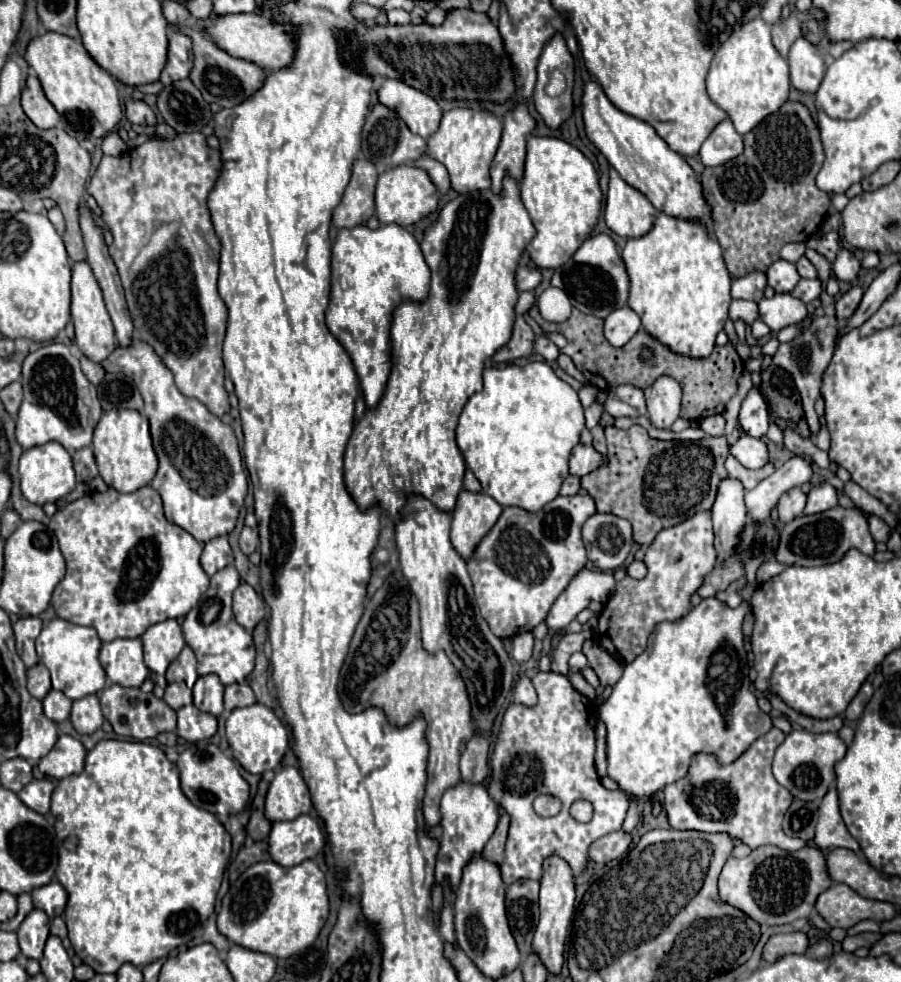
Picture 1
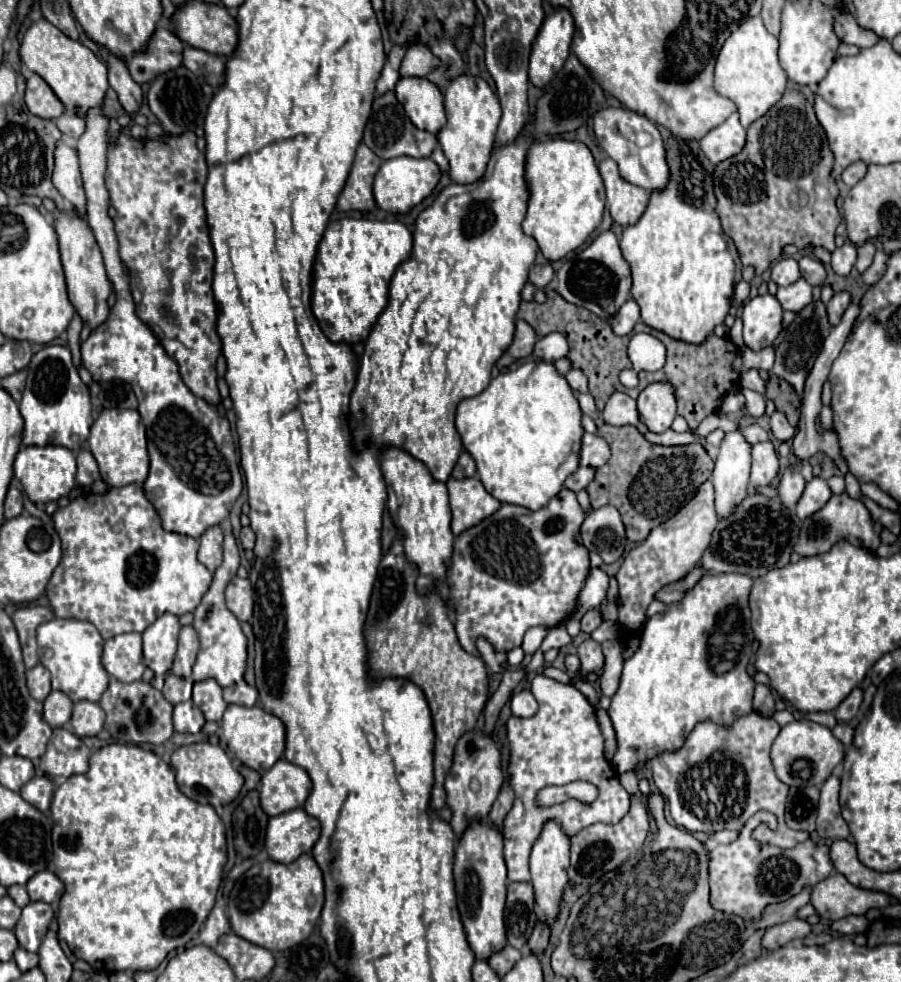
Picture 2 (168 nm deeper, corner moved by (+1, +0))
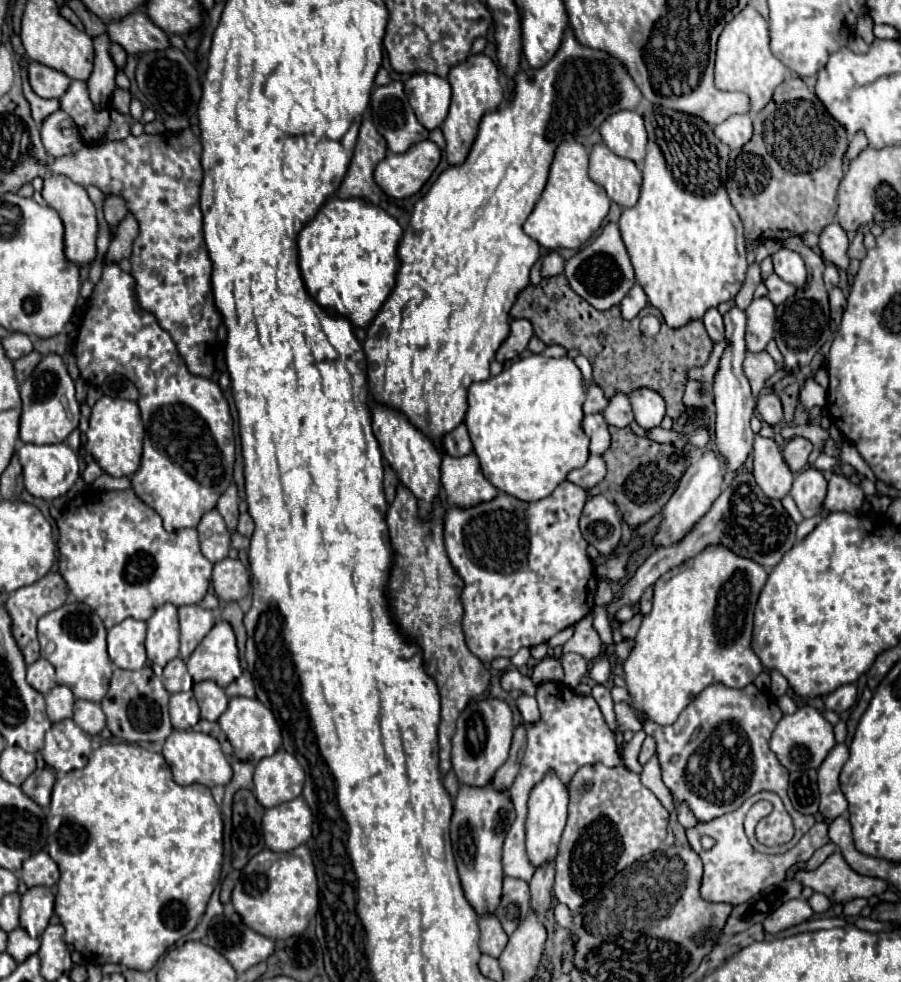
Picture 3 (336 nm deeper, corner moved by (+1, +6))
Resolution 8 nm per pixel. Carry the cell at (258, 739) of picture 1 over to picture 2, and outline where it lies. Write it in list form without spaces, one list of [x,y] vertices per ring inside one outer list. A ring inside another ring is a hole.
[[[229,705],[222,717],[220,741],[226,743],[228,755],[241,761],[245,767],[265,773],[275,765],[275,761],[283,755],[285,749],[285,725],[279,717],[263,711],[261,707],[241,707]]]

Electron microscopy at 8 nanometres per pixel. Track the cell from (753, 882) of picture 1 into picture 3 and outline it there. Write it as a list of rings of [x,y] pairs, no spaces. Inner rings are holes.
[[[763,791],[755,794],[751,799],[747,799],[747,803],[743,803],[743,807],[737,807],[735,811],[729,811],[727,815],[721,815],[719,819],[707,821],[707,823],[699,823],[691,829],[687,829],[687,841],[693,847],[693,851],[701,857],[703,861],[703,881],[701,881],[701,897],[705,901],[713,901],[713,903],[729,903],[729,905],[739,905],[745,903],[747,899],[755,899],[757,895],[768,888],[779,887],[779,883],[785,879],[785,871],[799,861],[807,861],[815,849],[819,849],[821,845],[829,843],[827,837],[827,823],[815,823],[803,837],[801,841],[789,849],[787,853],[781,855],[763,855],[759,851],[755,851],[751,847],[751,843],[747,841],[747,835],[743,831],[743,813],[749,811],[749,807],[759,800],[773,799],[773,793]],[[701,835],[709,835],[715,839],[715,845],[705,851],[701,847]]]

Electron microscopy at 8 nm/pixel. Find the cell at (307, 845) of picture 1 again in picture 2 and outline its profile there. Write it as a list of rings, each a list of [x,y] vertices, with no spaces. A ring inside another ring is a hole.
[[[293,809],[287,811],[283,815],[271,817],[269,825],[267,825],[267,835],[265,835],[265,849],[269,853],[269,857],[277,863],[291,863],[295,861],[299,855],[303,853],[311,853],[315,841],[319,839],[319,821],[315,821],[315,817],[307,815],[305,809]]]

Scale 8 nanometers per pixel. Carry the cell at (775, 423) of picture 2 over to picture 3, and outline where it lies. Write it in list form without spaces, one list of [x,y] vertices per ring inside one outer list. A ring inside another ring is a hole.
[[[761,391],[759,395],[755,395],[755,409],[759,411],[761,419],[769,425],[777,425],[783,421],[781,401],[773,391]]]

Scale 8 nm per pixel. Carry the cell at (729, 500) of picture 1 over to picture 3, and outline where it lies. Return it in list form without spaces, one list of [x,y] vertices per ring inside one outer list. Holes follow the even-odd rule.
[[[737,305],[729,309],[723,315],[725,323],[725,351],[719,359],[719,367],[715,371],[713,379],[713,395],[715,395],[715,413],[717,413],[717,423],[715,423],[715,441],[719,447],[719,453],[727,459],[727,467],[731,471],[739,471],[745,465],[747,455],[753,449],[753,431],[749,427],[749,419],[753,415],[755,403],[751,395],[749,381],[743,373],[743,359],[747,353],[747,343],[745,343],[745,327],[747,327],[747,315],[743,309]]]

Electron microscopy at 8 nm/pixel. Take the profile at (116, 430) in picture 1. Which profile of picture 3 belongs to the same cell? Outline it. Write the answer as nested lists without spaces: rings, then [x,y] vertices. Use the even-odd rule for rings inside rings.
[[[107,395],[101,397],[91,409],[89,429],[85,435],[87,435],[87,451],[99,463],[99,467],[111,477],[129,477],[139,469],[141,451],[143,451],[143,445],[141,445],[143,423],[135,401],[113,399]]]

